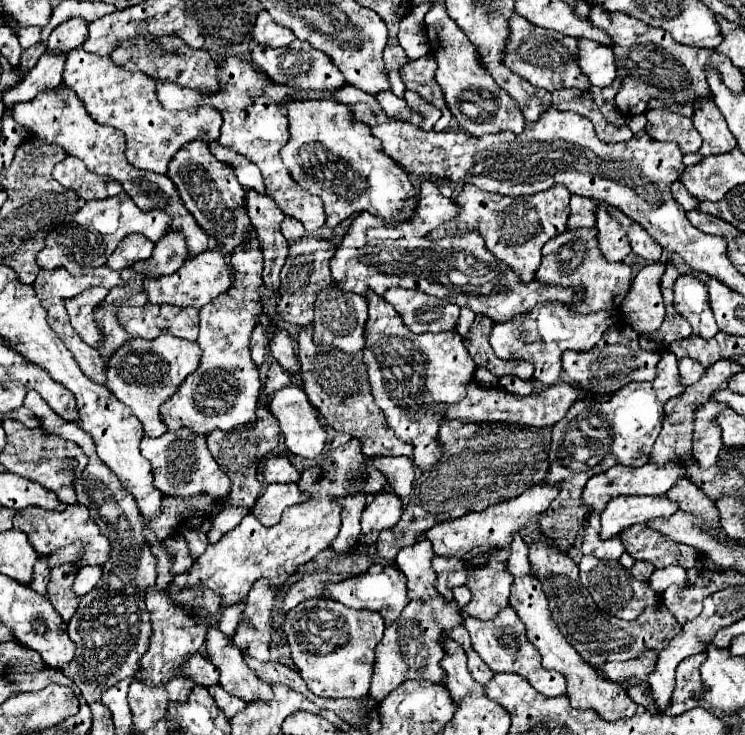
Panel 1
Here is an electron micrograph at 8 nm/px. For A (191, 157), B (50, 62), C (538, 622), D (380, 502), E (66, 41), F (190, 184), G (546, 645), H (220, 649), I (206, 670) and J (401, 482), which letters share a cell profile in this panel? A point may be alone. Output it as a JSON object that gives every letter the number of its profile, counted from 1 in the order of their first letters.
{"A":1,"B":2,"C":3,"D":4,"E":5,"F":1,"G":3,"H":6,"I":7,"J":8}

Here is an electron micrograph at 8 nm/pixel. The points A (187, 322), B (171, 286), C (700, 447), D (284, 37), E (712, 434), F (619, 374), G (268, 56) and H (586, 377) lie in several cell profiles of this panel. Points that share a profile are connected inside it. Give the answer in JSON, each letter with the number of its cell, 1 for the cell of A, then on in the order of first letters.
{"A":1,"B":2,"C":3,"D":4,"E":3,"F":5,"G":6,"H":5}

